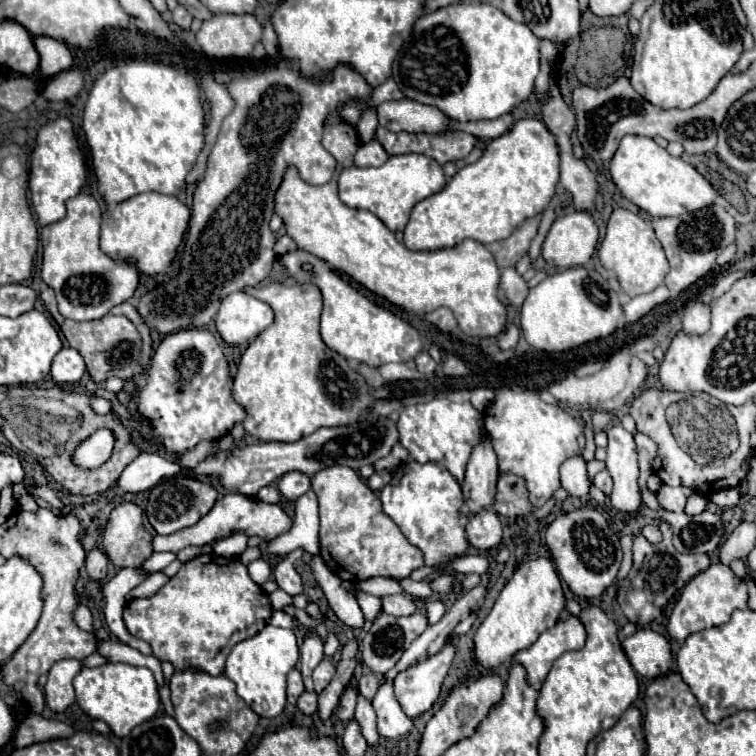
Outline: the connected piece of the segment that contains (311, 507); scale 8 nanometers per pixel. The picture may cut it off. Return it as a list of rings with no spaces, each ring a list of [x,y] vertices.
[[[312,489],[298,499],[292,529],[288,533],[284,533],[282,537],[276,537],[274,541],[270,541],[268,549],[274,555],[288,555],[294,549],[304,549],[312,555],[316,555],[320,551],[320,545],[318,545],[318,499]]]

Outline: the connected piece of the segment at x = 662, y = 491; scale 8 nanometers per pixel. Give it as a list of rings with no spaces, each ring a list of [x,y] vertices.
[[[662,485],[656,493],[656,499],[658,499],[658,505],[666,511],[676,511],[676,513],[682,513],[684,511],[684,505],[686,505],[686,499],[696,493],[696,489],[690,489],[690,487],[684,487],[684,485],[678,485],[678,487],[670,487],[670,485]]]

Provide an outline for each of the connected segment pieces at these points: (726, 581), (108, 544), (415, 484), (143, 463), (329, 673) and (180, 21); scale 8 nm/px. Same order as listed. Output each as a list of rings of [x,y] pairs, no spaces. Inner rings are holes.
[[[716,561],[706,571],[692,577],[688,585],[682,589],[682,595],[676,601],[672,615],[668,619],[668,633],[678,643],[684,643],[684,639],[690,633],[716,627],[716,625],[724,625],[730,619],[732,611],[736,609],[748,609],[746,581],[738,579],[728,565],[722,565],[720,561]]]
[[[120,503],[112,509],[102,533],[104,553],[116,569],[142,565],[152,551],[152,535],[142,525],[142,509],[136,503]]]
[[[408,461],[392,473],[392,481],[380,491],[384,513],[400,527],[404,537],[424,553],[426,565],[434,567],[468,551],[464,527],[468,517],[460,515],[462,489],[448,469],[436,463]]]
[[[142,453],[122,471],[118,485],[128,493],[140,493],[152,489],[160,479],[172,477],[178,471],[180,465],[176,465],[172,459],[158,453]]]
[[[324,657],[324,659],[318,663],[318,667],[314,669],[314,673],[312,673],[312,679],[314,679],[314,691],[320,693],[320,691],[330,683],[330,679],[334,677],[334,673],[336,673],[334,663],[332,663],[330,659]]]
[[[178,5],[174,11],[172,11],[172,17],[174,17],[174,23],[182,29],[190,29],[190,23],[192,23],[192,15],[182,7]]]

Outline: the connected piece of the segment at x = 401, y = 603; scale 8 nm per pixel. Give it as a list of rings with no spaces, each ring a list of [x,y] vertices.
[[[402,593],[382,599],[382,613],[390,613],[390,615],[400,617],[400,615],[412,615],[414,611],[416,611],[416,603]]]

